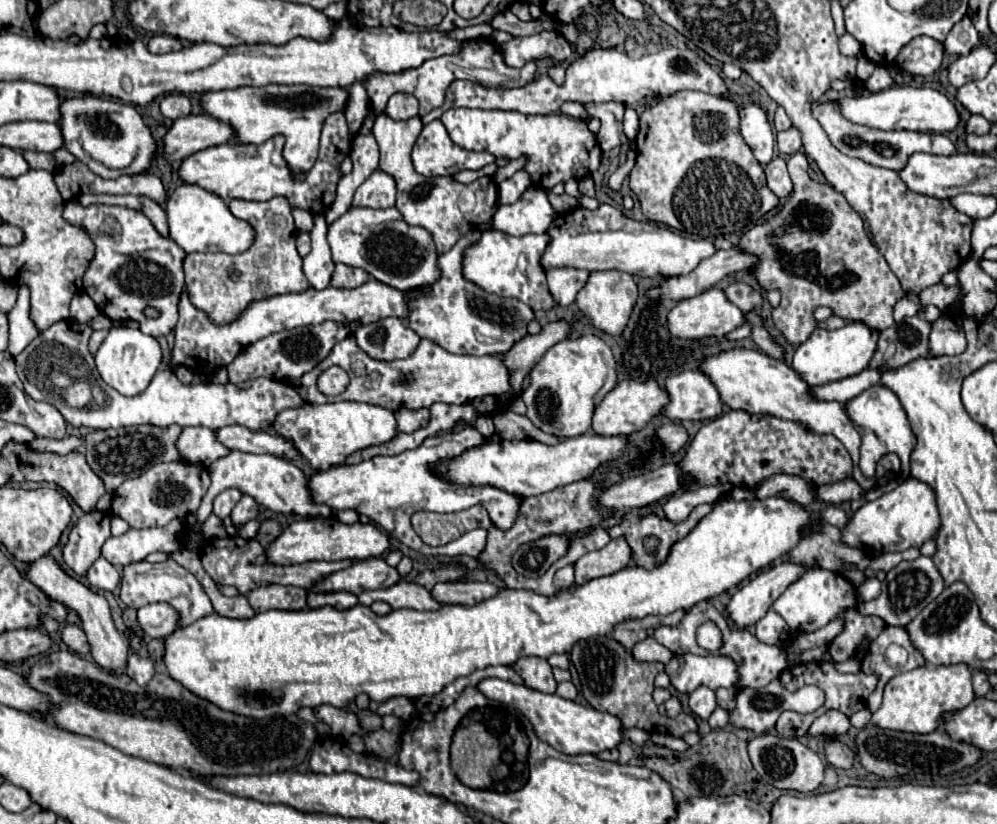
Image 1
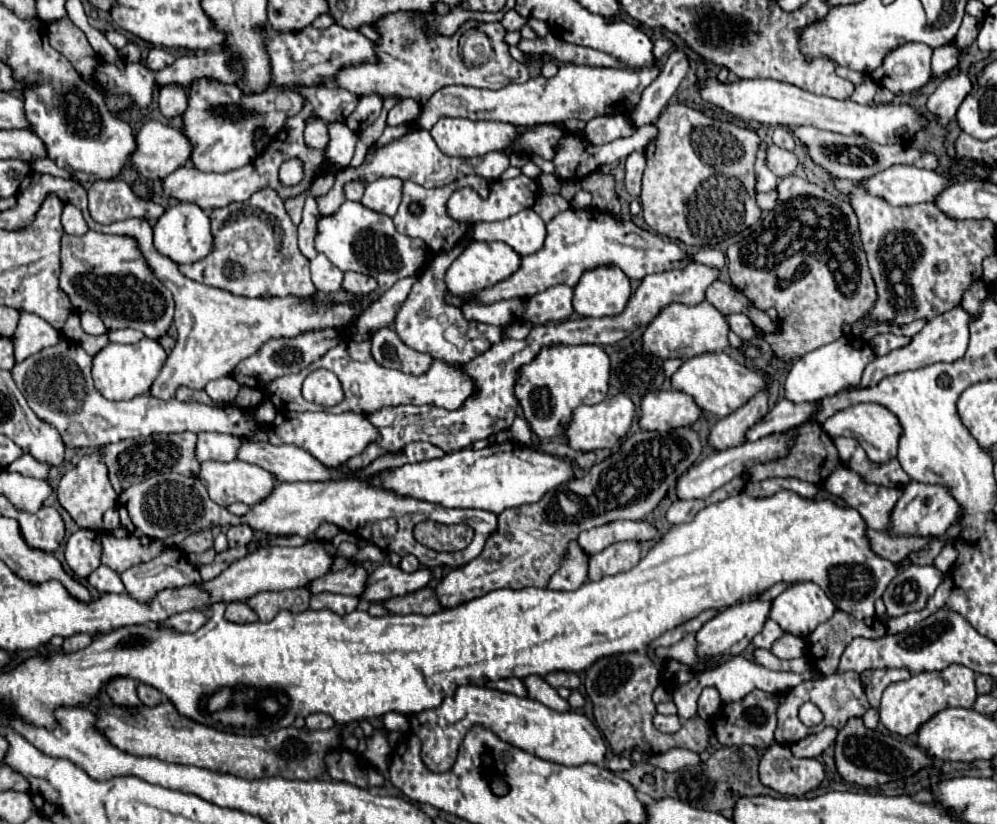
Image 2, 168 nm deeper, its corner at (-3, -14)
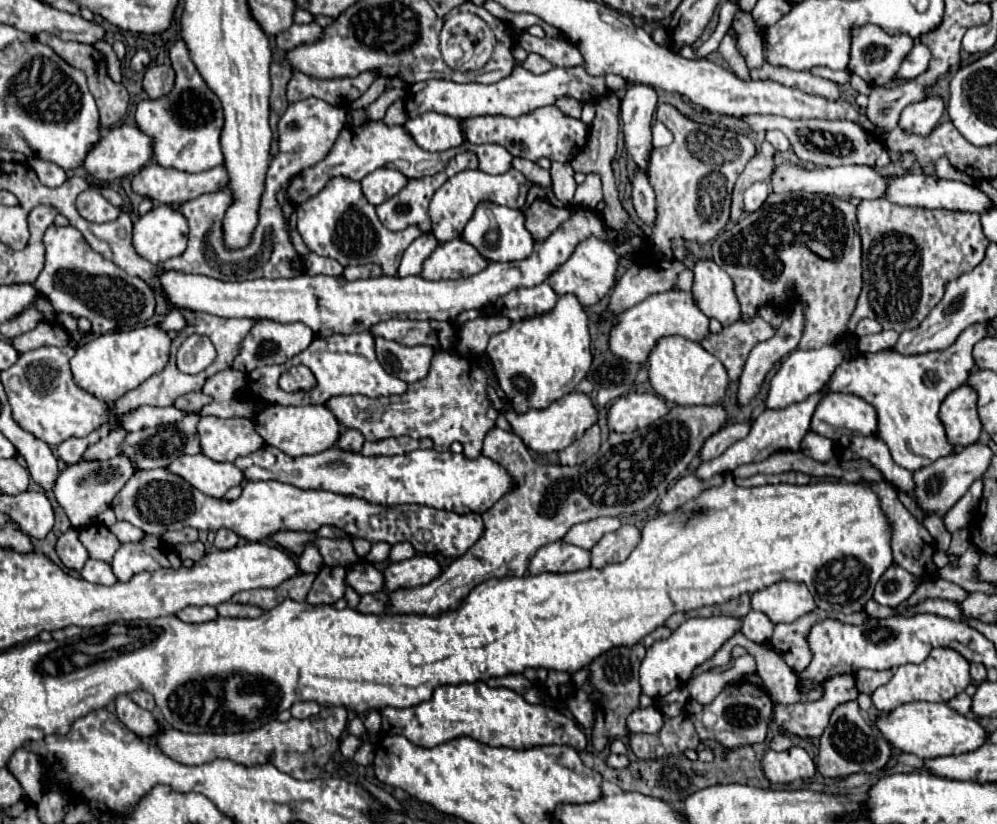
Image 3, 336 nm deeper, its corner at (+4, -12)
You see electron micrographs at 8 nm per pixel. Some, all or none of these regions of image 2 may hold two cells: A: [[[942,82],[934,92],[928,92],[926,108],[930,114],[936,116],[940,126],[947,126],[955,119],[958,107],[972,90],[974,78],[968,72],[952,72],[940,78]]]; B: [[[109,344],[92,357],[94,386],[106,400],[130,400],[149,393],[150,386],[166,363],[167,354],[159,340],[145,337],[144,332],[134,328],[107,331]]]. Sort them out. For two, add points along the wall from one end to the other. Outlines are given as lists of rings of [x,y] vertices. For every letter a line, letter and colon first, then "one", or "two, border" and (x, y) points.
A: one
B: two, border (144, 337), (131, 344), (109, 341)

